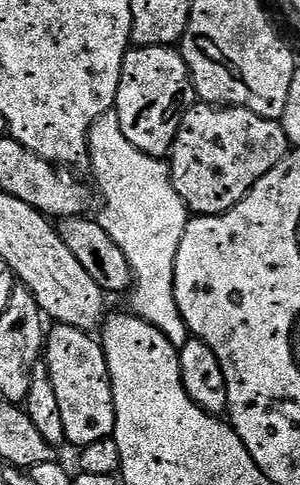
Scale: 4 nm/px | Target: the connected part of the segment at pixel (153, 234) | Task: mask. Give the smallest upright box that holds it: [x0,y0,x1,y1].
[87,110,189,349]

